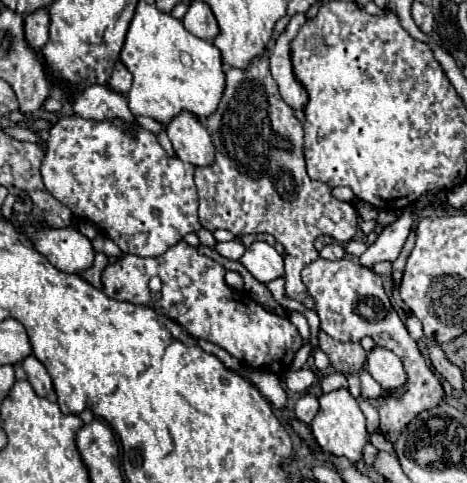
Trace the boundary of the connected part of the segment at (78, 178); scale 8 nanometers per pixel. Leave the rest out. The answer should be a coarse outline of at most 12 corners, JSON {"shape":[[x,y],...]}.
{"shape":[[60,118],[42,178],[124,254],[200,230],[194,166],[120,118]]}

